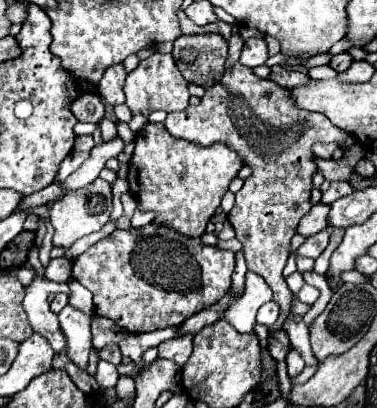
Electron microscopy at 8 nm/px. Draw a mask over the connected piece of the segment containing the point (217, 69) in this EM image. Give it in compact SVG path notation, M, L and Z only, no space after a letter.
M180 34L172 50L182 76L206 90L220 82L226 54L228 42L220 34Z

